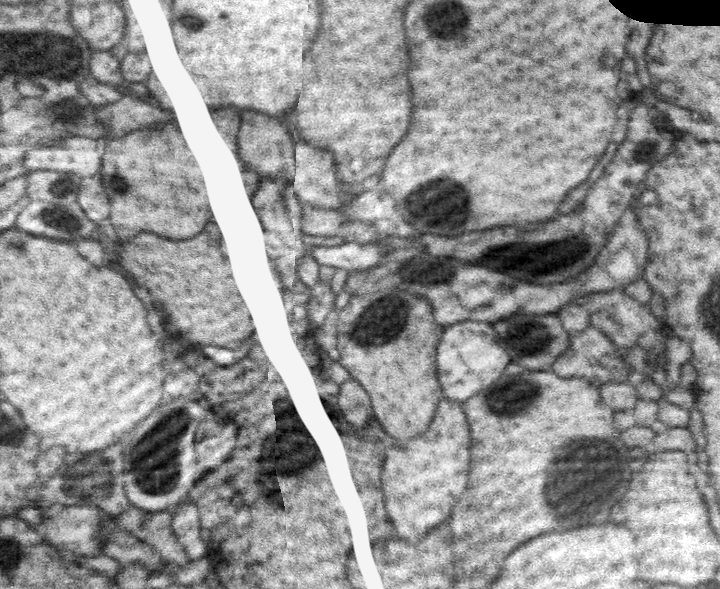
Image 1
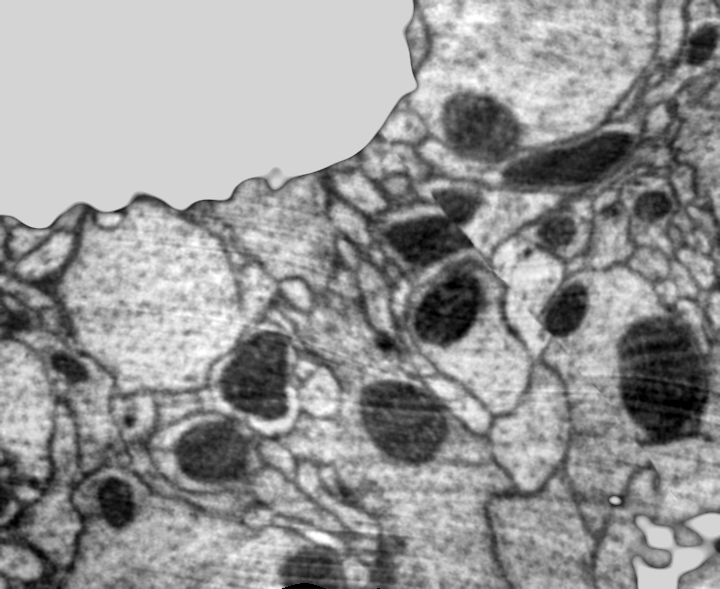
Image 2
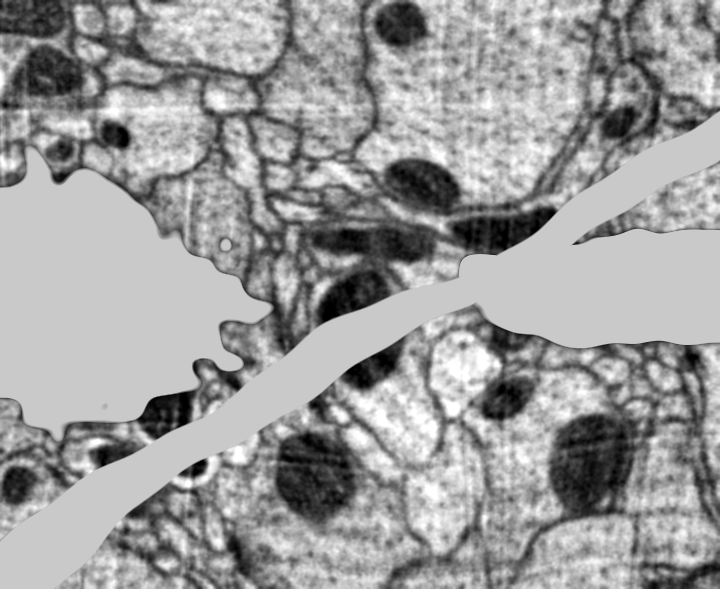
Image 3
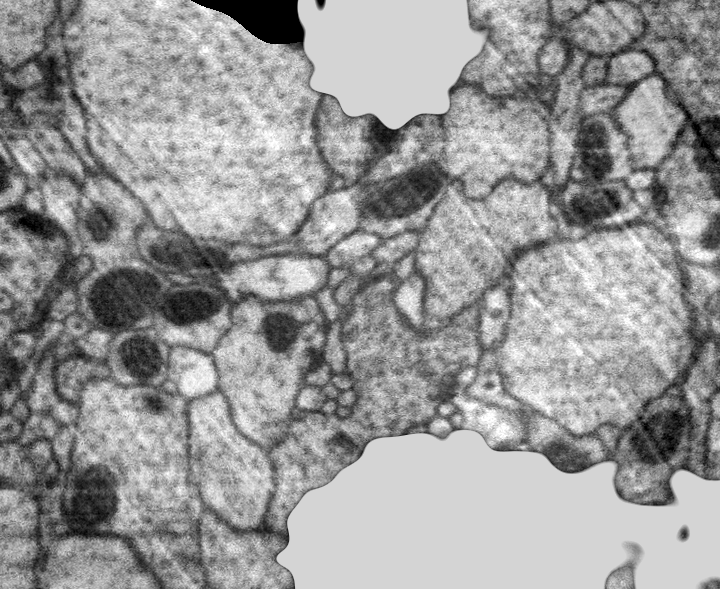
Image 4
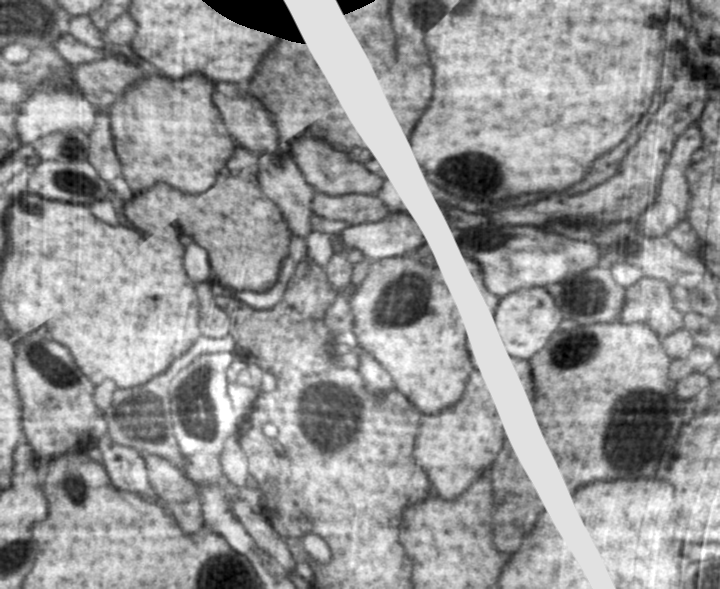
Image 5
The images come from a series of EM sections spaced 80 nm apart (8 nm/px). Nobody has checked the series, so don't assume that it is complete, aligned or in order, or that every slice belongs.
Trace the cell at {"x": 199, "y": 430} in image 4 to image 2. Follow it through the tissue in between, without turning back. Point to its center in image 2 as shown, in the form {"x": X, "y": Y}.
{"x": 530, "y": 443}

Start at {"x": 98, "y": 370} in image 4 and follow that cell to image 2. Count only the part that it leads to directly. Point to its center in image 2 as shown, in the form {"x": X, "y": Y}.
{"x": 609, "y": 242}

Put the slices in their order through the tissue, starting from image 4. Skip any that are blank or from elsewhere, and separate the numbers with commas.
4, 5, 1, 3, 2

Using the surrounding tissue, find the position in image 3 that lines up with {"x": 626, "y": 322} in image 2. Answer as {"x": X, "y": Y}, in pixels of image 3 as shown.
{"x": 568, "y": 419}

